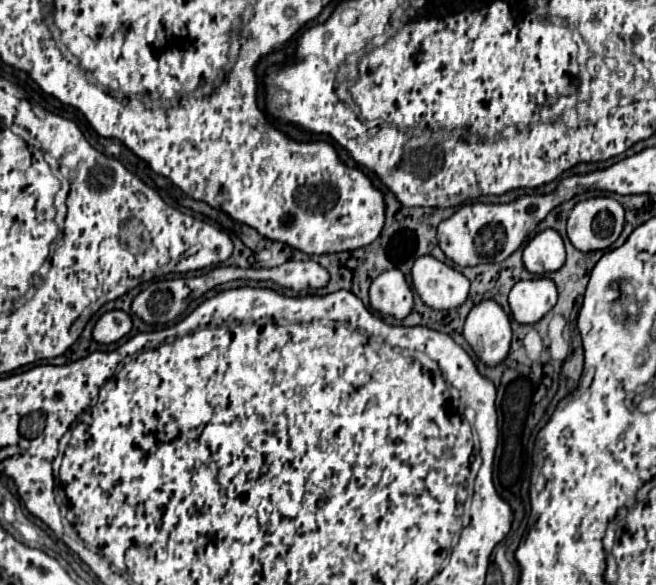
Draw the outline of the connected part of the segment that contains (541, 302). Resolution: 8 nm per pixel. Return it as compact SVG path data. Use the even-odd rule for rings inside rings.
M534 278L516 282L508 302L516 322L536 324L554 308L556 296L556 286L550 278Z

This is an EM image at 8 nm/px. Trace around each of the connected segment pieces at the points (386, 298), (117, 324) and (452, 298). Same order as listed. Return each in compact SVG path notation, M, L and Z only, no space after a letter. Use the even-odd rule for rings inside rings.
M386 270L370 286L370 306L396 320L404 320L414 306L414 294L400 270Z
M112 310L106 312L94 326L92 330L92 338L100 344L112 344L118 342L120 338L124 338L132 328L132 320L126 312L122 310Z
M420 256L412 266L412 284L422 302L434 310L454 310L468 298L468 278L438 262L432 256Z

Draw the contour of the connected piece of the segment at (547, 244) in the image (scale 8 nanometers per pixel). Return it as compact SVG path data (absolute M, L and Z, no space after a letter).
M544 230L524 248L524 266L530 274L544 276L556 272L566 262L566 250L556 230Z

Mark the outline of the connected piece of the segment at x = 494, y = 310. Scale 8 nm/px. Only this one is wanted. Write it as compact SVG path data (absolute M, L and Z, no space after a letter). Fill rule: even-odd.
M480 302L466 318L464 338L486 366L498 366L510 352L510 320L496 302Z

